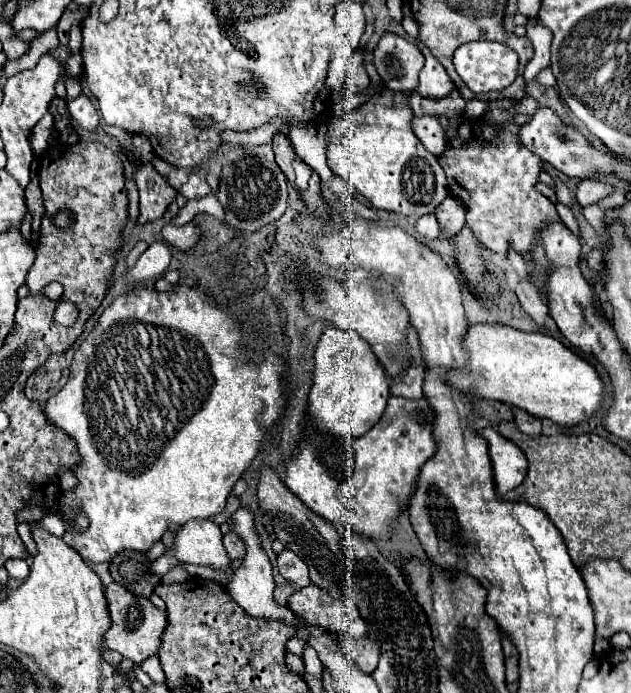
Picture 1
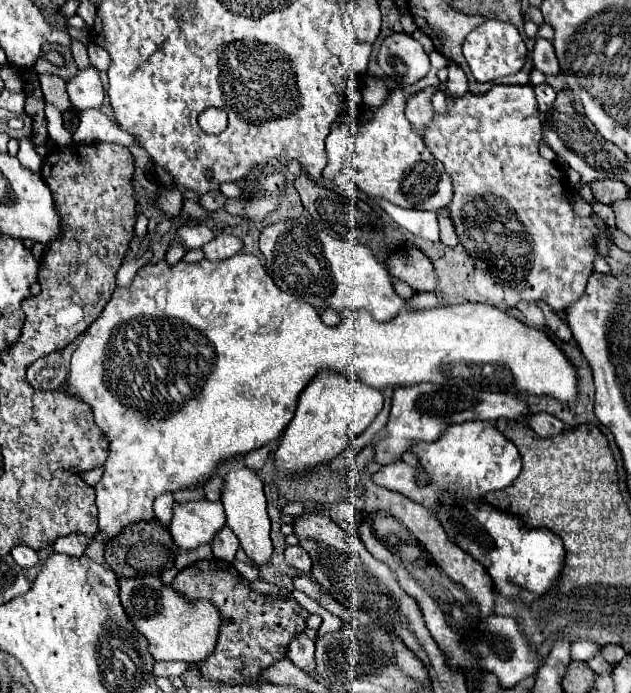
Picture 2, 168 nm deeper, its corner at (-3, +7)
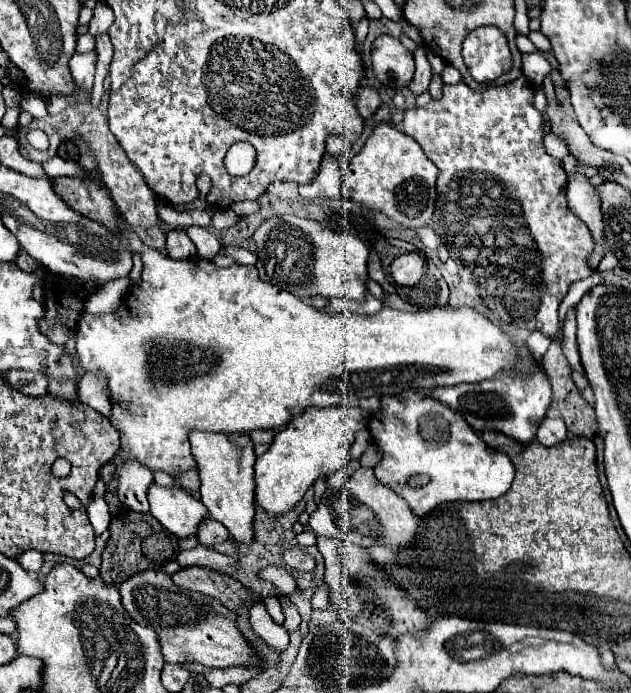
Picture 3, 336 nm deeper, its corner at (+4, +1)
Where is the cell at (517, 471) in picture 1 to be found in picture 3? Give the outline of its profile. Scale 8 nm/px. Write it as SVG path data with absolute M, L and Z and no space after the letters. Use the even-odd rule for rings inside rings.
M415 390L399 396L383 396L381 406L385 410L373 416L369 424L369 432L383 452L383 460L375 466L375 476L381 484L405 498L417 516L423 518L445 502L493 500L509 490L515 478L515 466L509 456L485 446L481 436L455 410L449 410L449 406L441 406L441 402ZM433 416L447 420L447 438L433 438ZM415 474L427 474L429 482L421 488L409 488L407 478Z

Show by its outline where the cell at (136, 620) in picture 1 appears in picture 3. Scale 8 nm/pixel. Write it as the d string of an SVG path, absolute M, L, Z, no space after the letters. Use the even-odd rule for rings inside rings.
M163 570L137 574L119 586L123 608L129 616L157 632L159 648L165 664L185 664L199 662L209 668L229 668L229 666L249 666L255 662L251 648L237 630L237 614L227 612L215 598L181 590L173 584L171 576Z

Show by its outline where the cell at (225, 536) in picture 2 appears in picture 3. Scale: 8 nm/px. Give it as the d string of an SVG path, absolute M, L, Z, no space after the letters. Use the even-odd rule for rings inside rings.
M207 518L207 520L201 522L201 526L197 530L197 538L199 538L199 544L201 546L211 548L211 546L217 546L217 544L225 542L229 538L229 532L217 520Z

